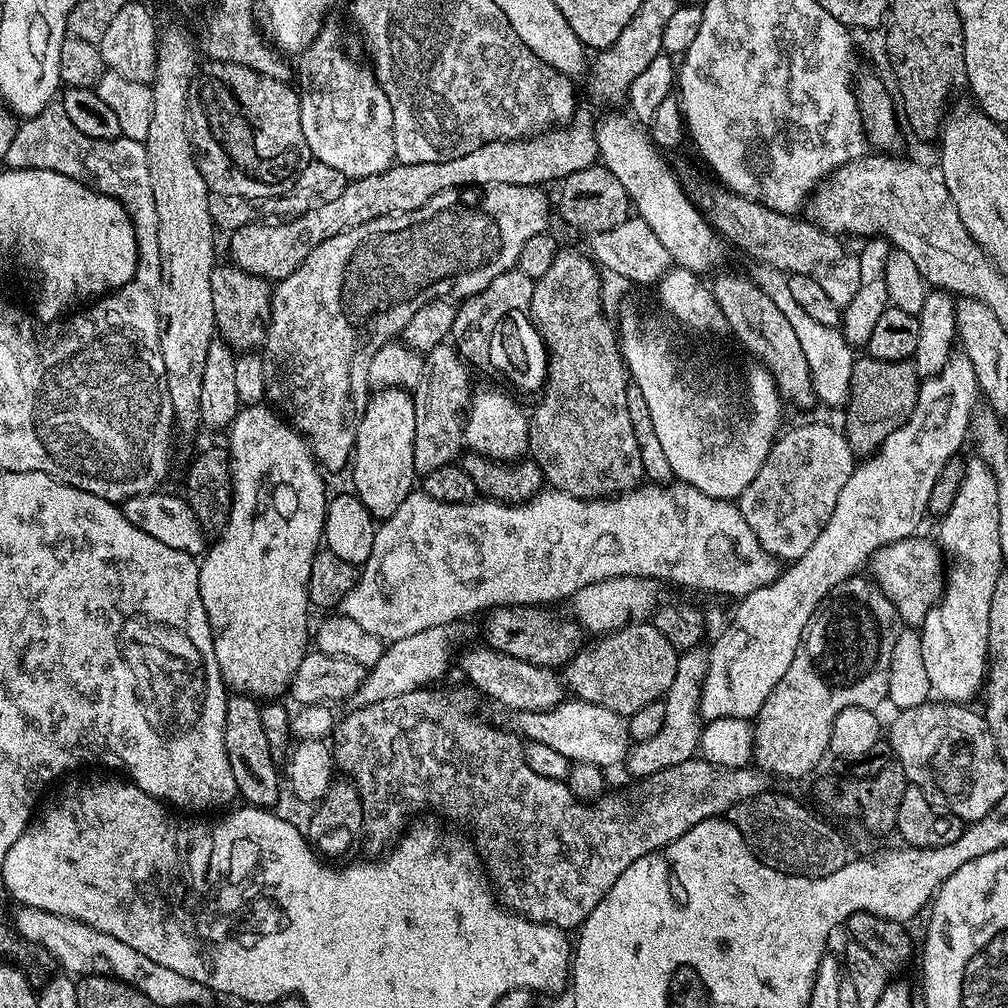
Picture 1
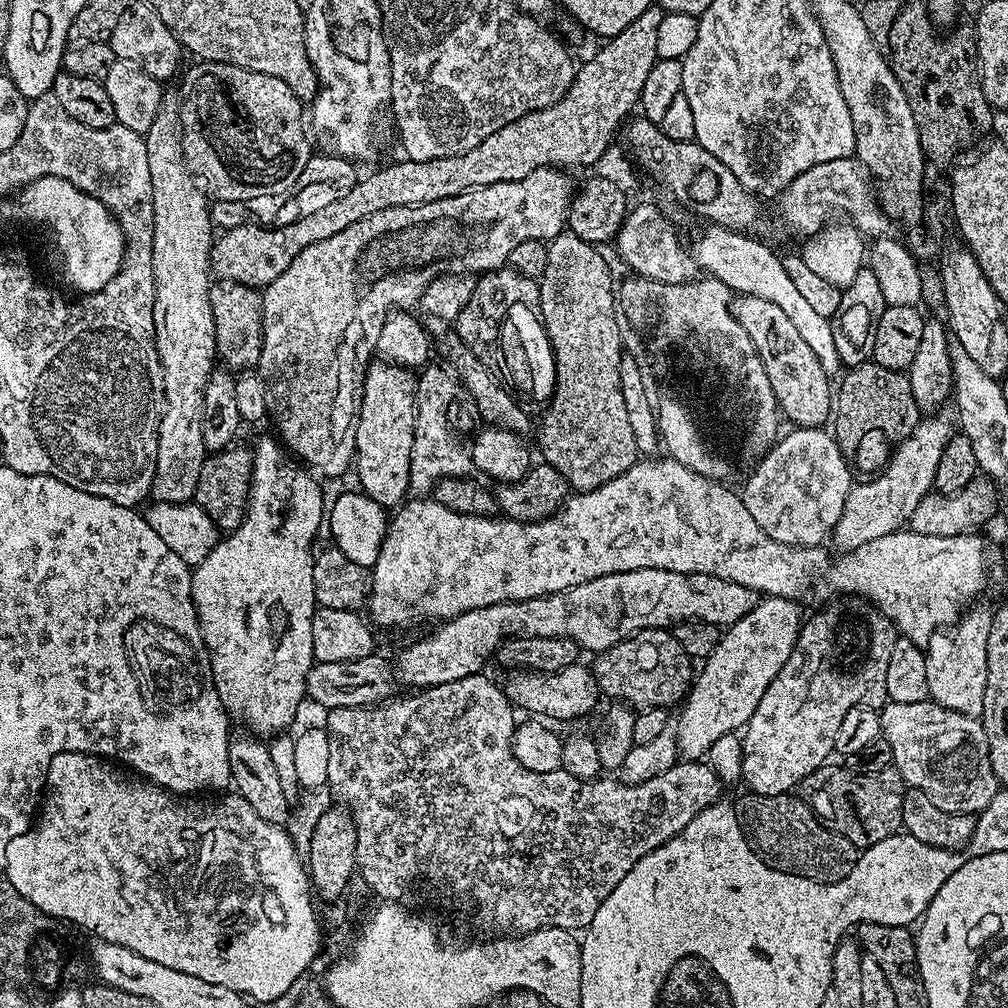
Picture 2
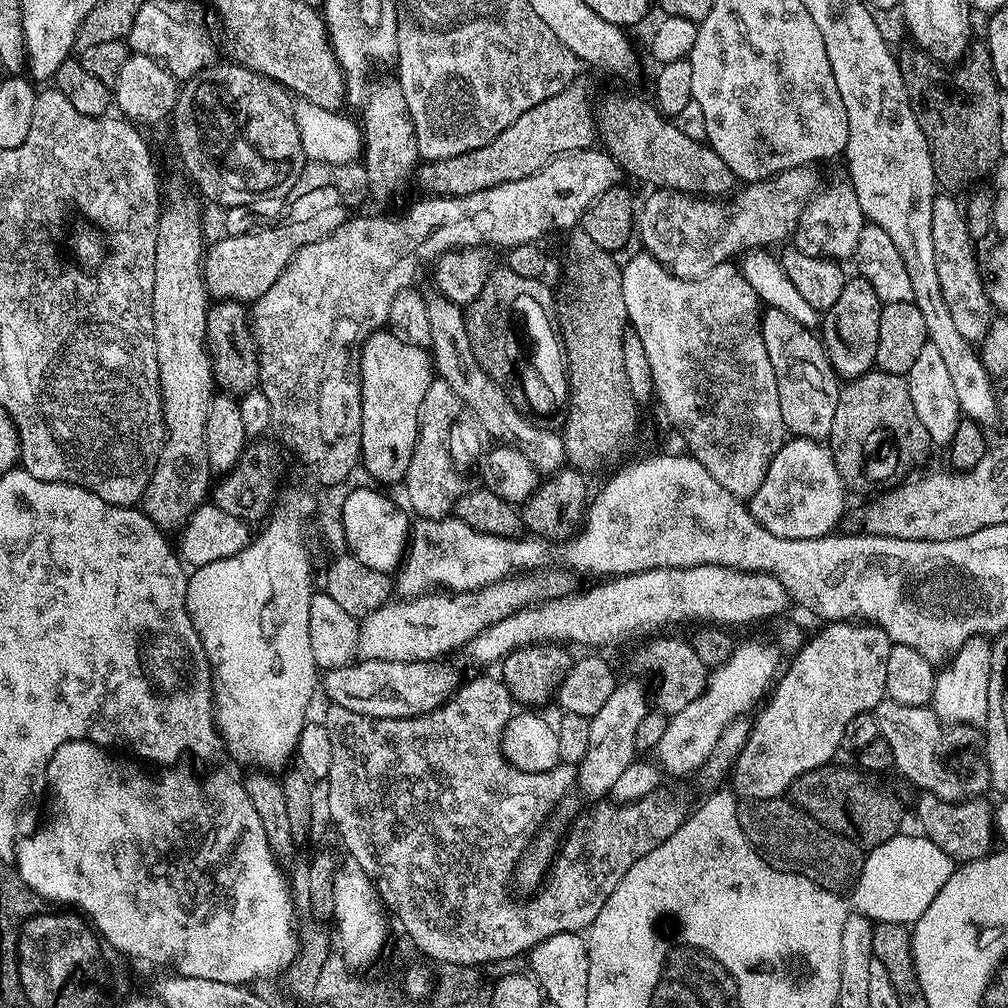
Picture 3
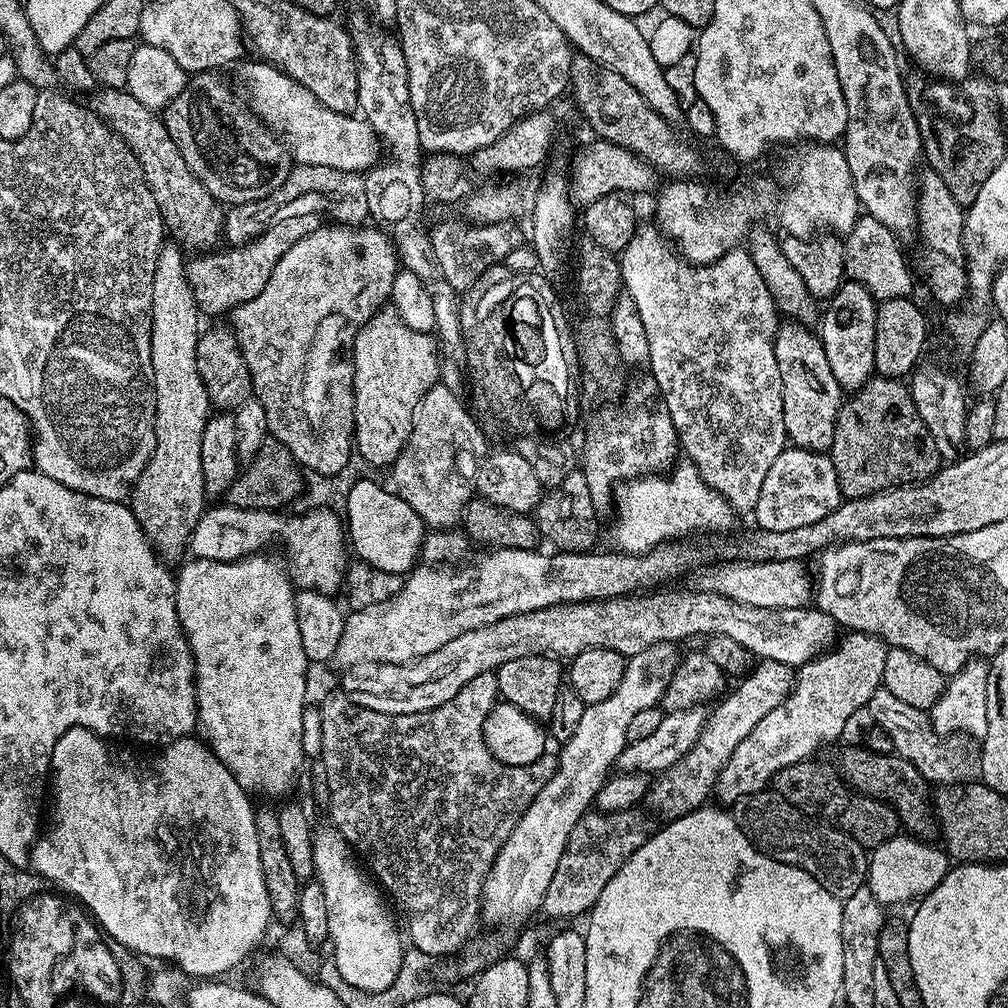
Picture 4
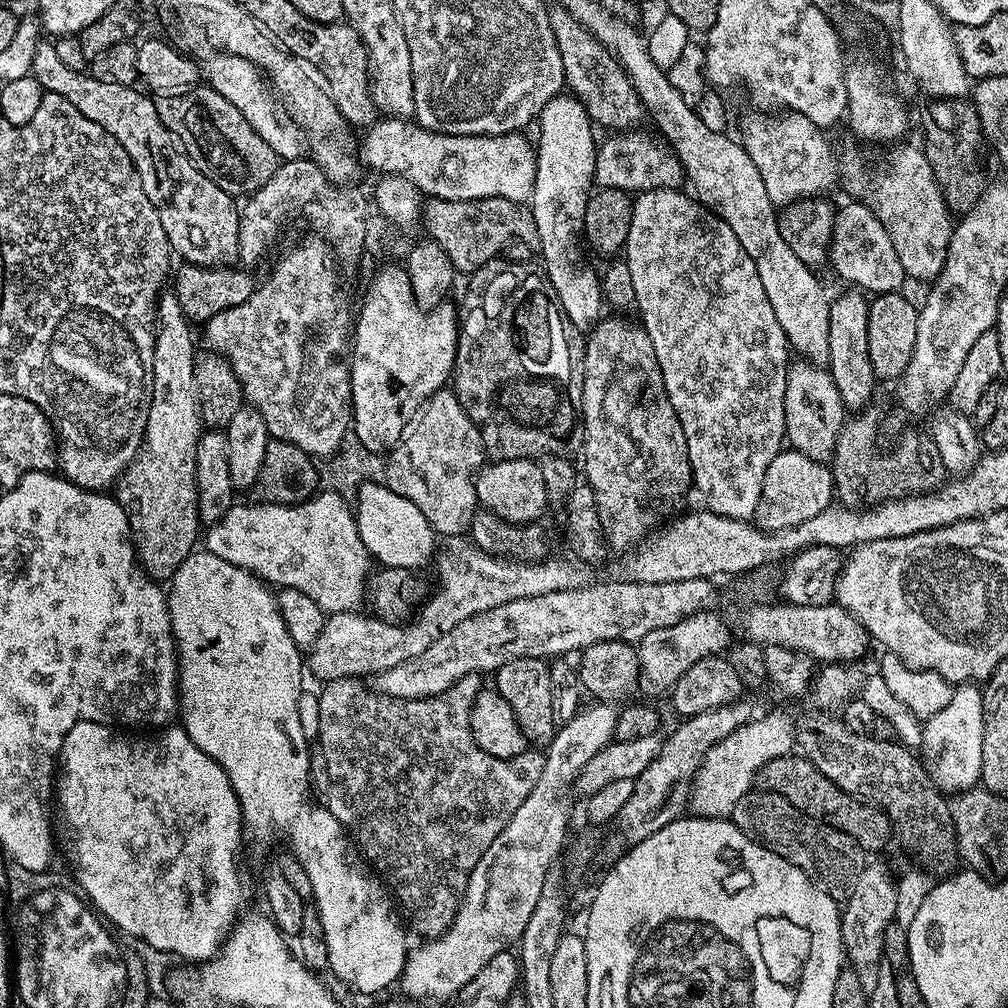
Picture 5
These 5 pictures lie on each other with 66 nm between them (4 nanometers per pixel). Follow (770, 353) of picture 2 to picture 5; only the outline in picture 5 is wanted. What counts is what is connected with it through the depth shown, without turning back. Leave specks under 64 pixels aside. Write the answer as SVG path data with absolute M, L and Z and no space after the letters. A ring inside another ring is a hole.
M796 358L789 363L784 399L786 426L784 434L791 451L806 454L806 458L820 464L828 464L836 452L836 443L844 429L846 409L842 398L838 398L838 386L834 386L832 375L821 365Z

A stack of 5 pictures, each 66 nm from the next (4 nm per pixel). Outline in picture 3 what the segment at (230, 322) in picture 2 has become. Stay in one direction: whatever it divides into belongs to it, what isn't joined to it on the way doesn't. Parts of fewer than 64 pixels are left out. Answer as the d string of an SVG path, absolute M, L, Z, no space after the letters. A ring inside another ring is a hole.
M217 300L208 309L206 343L212 359L212 379L224 394L243 394L253 391L260 379L260 358L256 341L252 339L250 312L241 301Z

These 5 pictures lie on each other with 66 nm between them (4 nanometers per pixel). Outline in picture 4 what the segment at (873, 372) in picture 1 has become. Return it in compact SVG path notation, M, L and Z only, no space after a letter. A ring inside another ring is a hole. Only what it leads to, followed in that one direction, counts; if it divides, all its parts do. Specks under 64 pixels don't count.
M879 374L841 403L830 455L838 474L841 497L850 500L879 492L889 487L890 482L907 486L931 480L942 467L934 438L916 413L909 385L903 379Z

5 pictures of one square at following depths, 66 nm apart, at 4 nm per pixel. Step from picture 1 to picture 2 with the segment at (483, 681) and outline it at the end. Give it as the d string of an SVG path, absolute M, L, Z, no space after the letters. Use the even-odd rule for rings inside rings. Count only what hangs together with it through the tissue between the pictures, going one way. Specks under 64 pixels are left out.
M577 662L558 672L529 672L516 670L506 683L508 700L521 713L552 720L572 720L590 713L596 706L600 691L591 669Z

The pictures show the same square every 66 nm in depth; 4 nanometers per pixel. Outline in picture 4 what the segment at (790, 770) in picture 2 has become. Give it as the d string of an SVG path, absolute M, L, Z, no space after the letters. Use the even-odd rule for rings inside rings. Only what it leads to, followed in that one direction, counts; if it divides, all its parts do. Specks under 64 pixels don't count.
M849 631L845 636L845 640L843 637L823 654L801 664L788 697L738 742L716 779L714 796L721 805L731 806L750 794L765 791L786 766L815 757L820 743L839 741L846 718L865 707L874 690L881 687L888 653L884 641L868 632Z

